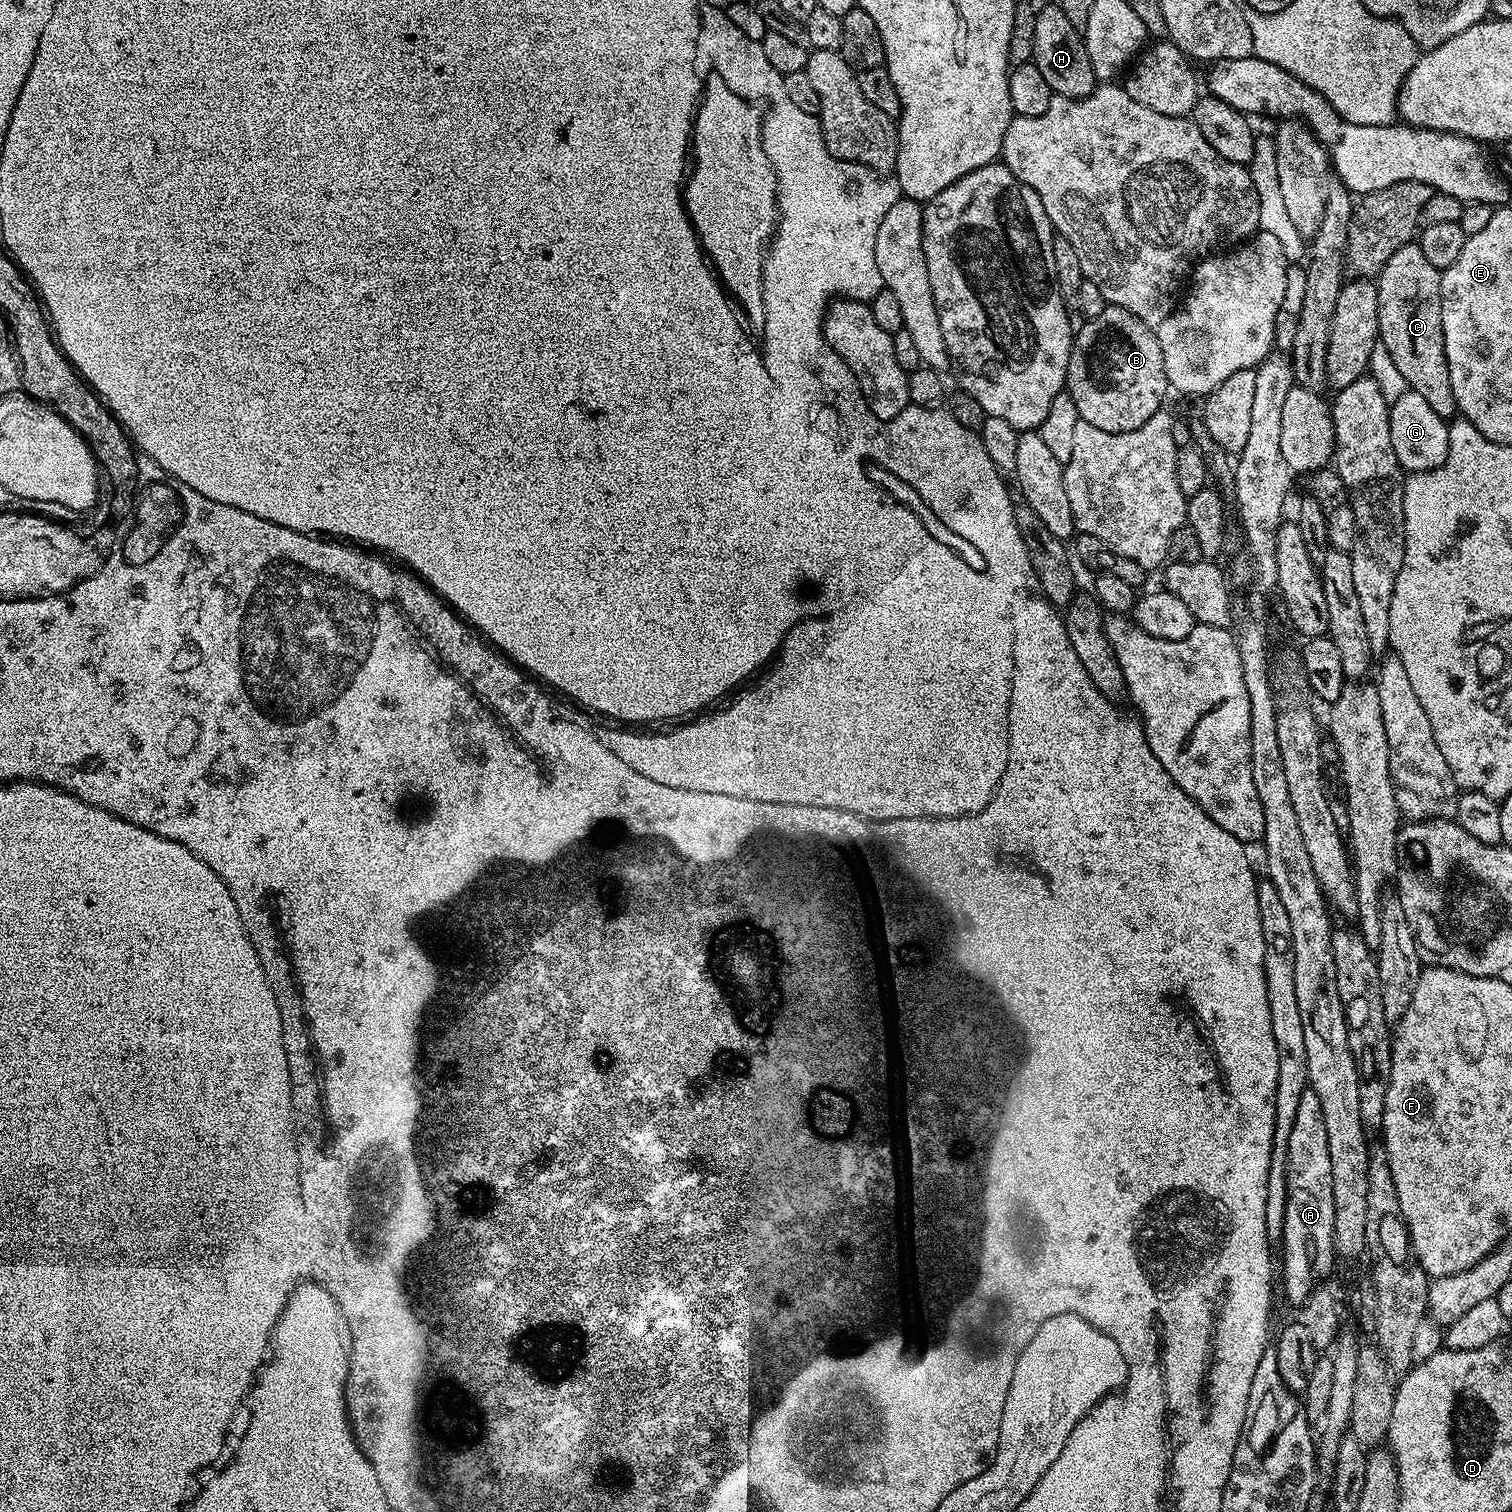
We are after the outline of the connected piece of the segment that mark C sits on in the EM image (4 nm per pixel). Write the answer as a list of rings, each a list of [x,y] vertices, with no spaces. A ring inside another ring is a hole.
[[[1419,243],[1404,244],[1386,262],[1375,281],[1378,290],[1379,343],[1386,346],[1401,381],[1411,391],[1422,394],[1434,410],[1445,418],[1457,415],[1454,386],[1450,386],[1450,370],[1446,362],[1446,346],[1442,330],[1440,301],[1441,269],[1430,266]]]

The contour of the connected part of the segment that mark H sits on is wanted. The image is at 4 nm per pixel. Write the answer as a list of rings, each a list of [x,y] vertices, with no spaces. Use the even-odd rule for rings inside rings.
[[[1052,2],[1036,12],[1034,54],[1031,63],[1038,66],[1042,78],[1046,78],[1046,86],[1050,86],[1052,93],[1057,96],[1080,100],[1098,87],[1083,35],[1074,26],[1070,26],[1070,21],[1063,14],[1059,3]]]

